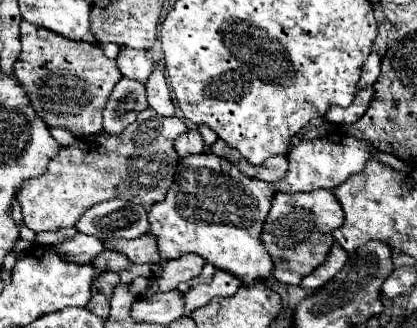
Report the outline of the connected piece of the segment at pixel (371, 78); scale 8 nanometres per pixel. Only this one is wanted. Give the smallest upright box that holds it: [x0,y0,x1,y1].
[358,53,380,89]

